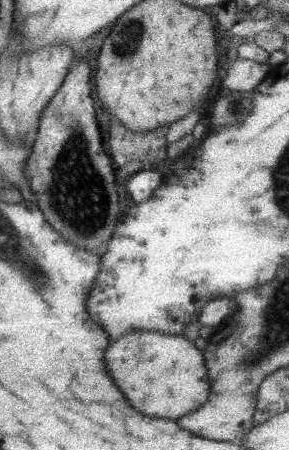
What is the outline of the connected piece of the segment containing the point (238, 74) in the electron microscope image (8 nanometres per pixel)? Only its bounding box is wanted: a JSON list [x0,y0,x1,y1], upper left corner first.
[222,58,269,92]

